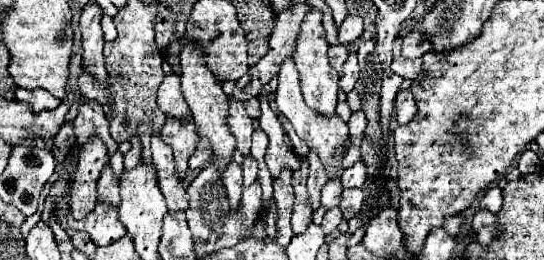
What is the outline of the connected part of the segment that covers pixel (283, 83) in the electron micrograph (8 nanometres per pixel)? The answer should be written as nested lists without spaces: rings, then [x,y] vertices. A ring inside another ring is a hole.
[[[286,59],[282,63],[282,69],[278,73],[278,91],[276,91],[276,105],[280,109],[280,113],[292,123],[294,131],[306,141],[306,145],[310,149],[314,149],[320,157],[320,161],[326,165],[326,173],[330,175],[330,179],[336,179],[336,175],[342,171],[342,159],[346,155],[346,151],[342,151],[342,145],[346,145],[346,141],[350,139],[348,135],[348,125],[338,117],[324,117],[320,113],[314,113],[310,107],[306,107],[302,93],[300,93],[300,83],[298,83],[298,71],[292,59]]]

